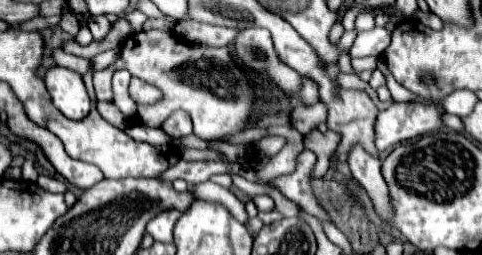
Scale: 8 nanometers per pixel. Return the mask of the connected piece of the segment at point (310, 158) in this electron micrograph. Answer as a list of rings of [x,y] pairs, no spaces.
[[[303,150],[297,156],[297,168],[295,168],[295,172],[291,176],[281,176],[281,178],[271,180],[271,184],[277,184],[279,190],[281,190],[281,194],[285,198],[301,204],[315,218],[333,224],[333,220],[329,218],[329,214],[317,202],[317,198],[313,194],[313,188],[311,188],[311,180],[313,180],[311,172],[313,172],[315,160],[317,158],[315,158],[315,154],[311,150]]]

